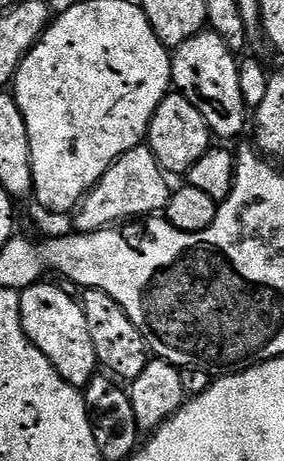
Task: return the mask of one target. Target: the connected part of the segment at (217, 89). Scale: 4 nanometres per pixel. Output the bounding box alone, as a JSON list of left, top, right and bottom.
[171,29,249,139]

